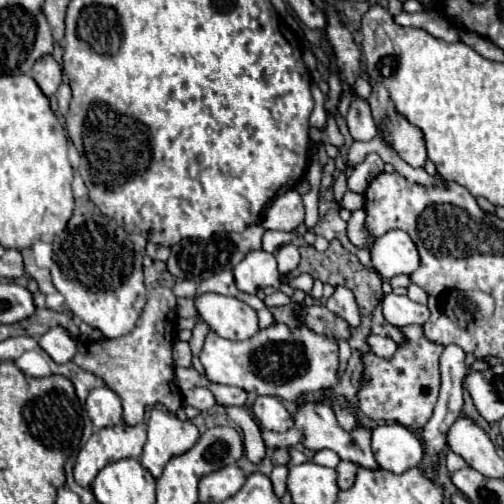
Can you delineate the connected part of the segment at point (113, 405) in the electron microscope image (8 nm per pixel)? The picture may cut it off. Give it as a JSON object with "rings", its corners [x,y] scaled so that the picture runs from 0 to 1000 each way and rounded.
{"rings":[[[204,766],[204,770],[188,770],[177,778],[173,786],[173,821],[181,829],[181,837],[188,841],[188,849],[208,849],[208,845],[228,845],[240,841],[240,794],[236,786]]]}

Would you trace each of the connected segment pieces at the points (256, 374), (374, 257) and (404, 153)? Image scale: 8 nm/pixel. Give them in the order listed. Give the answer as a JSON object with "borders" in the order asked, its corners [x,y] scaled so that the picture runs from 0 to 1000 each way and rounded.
{"borders":[[[[542,639],[534,651],[514,655],[502,671],[458,679],[415,655],[395,714],[407,742],[427,762],[474,766],[490,778],[506,774],[526,786],[558,786],[565,794],[601,794],[617,778],[669,766],[673,690],[665,675],[617,659],[605,643],[573,655],[565,643]]],[[[772,456],[768,464],[752,468],[736,492],[736,520],[768,556],[792,544],[812,548],[835,524],[819,476],[800,456]]],[[[776,218],[772,234],[768,234],[768,258],[772,258],[768,274],[776,274],[788,306],[819,333],[839,333],[843,317],[847,317],[847,302],[843,302],[843,282],[839,282],[835,258],[823,254],[819,246],[812,246],[784,218]]]]}

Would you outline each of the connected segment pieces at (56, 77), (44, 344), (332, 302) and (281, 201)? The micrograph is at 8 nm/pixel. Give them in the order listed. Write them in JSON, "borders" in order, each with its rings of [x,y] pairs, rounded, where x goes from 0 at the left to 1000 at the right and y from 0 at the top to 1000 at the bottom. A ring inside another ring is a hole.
{"borders":[[[[85,111],[69,123],[62,151],[89,190],[105,190],[121,167],[121,131],[105,119],[105,111]]],[[[101,651],[77,671],[77,687],[113,718],[137,718],[149,706],[149,675],[129,651]]],[[[669,567],[669,571],[665,571],[665,583],[649,595],[645,607],[649,607],[657,619],[681,627],[700,651],[712,651],[712,647],[716,647],[716,627],[712,627],[712,615],[708,615],[700,579],[696,579],[692,571]]],[[[581,373],[581,377],[569,377],[538,405],[538,413],[526,425],[522,452],[577,460],[593,444],[601,444],[601,433],[605,433],[605,413],[601,413],[597,385]]]]}

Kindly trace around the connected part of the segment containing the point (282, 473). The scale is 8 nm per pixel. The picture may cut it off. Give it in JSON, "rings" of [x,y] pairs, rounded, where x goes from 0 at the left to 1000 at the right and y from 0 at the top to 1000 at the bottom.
{"rings":[[[546,925],[542,937],[534,940],[534,948],[538,948],[538,960],[542,960],[546,984],[562,988],[562,980],[565,980],[565,956],[569,956],[569,925]]]}

